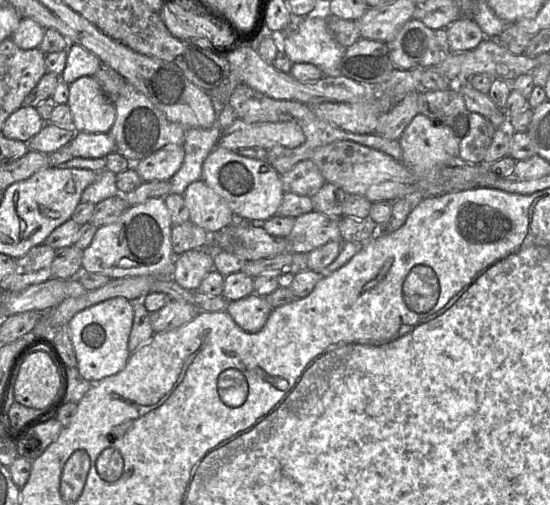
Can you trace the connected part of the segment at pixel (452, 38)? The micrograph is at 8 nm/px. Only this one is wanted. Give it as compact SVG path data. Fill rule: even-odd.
M460 17L446 28L450 50L462 53L476 48L485 38L480 26L468 17Z

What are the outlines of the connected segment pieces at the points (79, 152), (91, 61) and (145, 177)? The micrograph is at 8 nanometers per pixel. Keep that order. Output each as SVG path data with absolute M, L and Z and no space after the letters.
M77 132L67 144L71 147L74 157L103 158L115 152L115 141L109 133Z
M70 44L67 49L66 66L60 79L72 84L84 76L93 76L102 65L100 59L79 44Z
M169 144L137 163L132 163L143 182L169 181L181 168L184 145Z

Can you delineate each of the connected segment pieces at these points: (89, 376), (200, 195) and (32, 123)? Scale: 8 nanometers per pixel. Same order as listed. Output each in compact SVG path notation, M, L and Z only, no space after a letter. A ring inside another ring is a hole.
M123 297L110 298L76 313L68 322L80 375L90 382L122 371L129 359L129 336L134 319L134 303Z
M202 178L192 182L183 196L189 210L189 221L206 232L214 233L233 224L233 211Z
M22 105L6 119L1 134L8 139L28 142L45 124L36 108Z

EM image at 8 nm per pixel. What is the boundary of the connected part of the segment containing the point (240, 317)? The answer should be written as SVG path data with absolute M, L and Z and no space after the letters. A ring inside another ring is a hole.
M252 293L245 298L230 301L226 312L242 329L256 333L265 325L273 309L265 297Z

